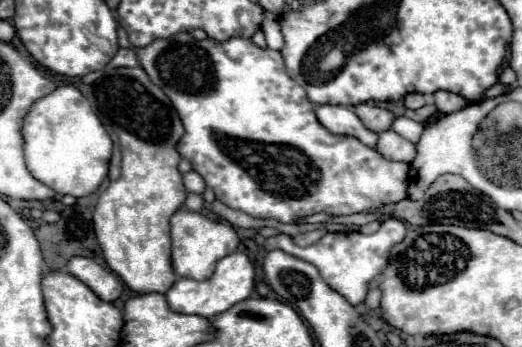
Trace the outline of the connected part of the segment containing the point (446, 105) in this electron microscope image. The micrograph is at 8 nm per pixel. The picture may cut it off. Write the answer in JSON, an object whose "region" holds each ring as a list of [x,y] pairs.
{"region":[[[434,92],[434,104],[440,112],[448,114],[448,112],[456,112],[460,108],[464,108],[468,102],[464,102],[464,98],[460,98],[458,94],[452,94],[452,92]]]}

